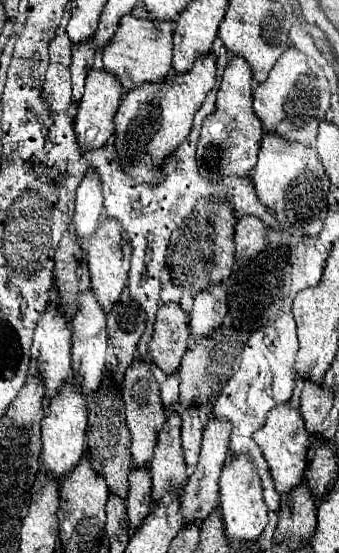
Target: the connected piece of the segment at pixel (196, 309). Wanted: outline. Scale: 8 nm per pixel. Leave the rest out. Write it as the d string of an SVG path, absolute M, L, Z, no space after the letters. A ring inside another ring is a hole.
M212 286L194 298L194 306L190 312L190 336L192 340L202 340L202 336L210 336L214 328L222 324L226 316L226 292L222 286Z

